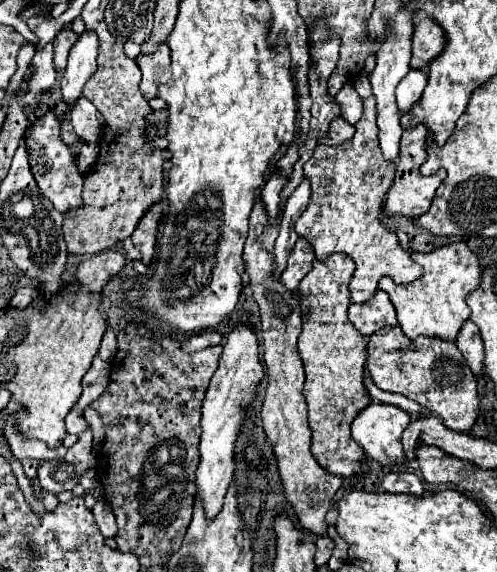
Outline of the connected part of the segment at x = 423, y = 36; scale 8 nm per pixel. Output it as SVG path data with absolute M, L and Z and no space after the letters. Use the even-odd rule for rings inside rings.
M424 17L416 29L412 39L412 67L426 67L440 51L444 49L444 35L432 19Z

